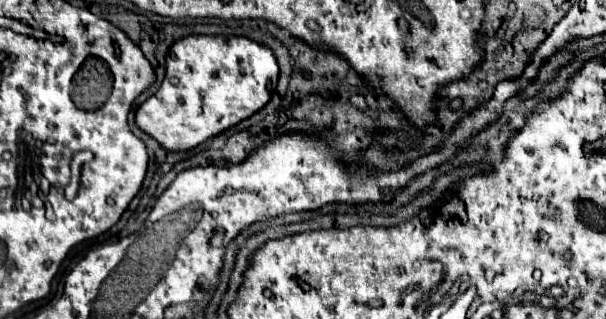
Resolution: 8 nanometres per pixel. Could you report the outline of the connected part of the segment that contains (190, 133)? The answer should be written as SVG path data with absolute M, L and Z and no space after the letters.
M188 35L170 47L166 77L156 95L138 107L136 125L166 151L188 151L260 111L276 83L278 63L268 47L246 37Z

